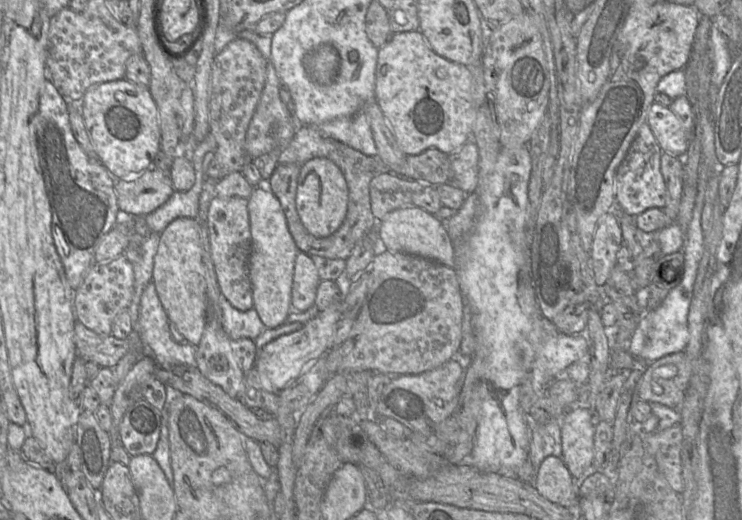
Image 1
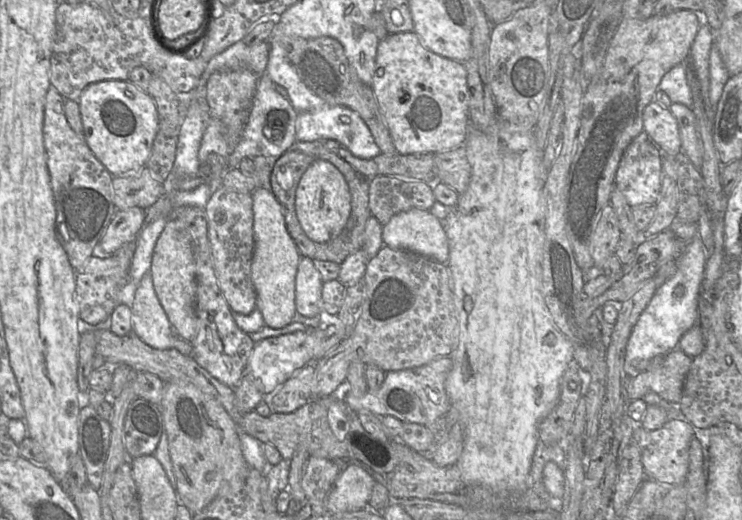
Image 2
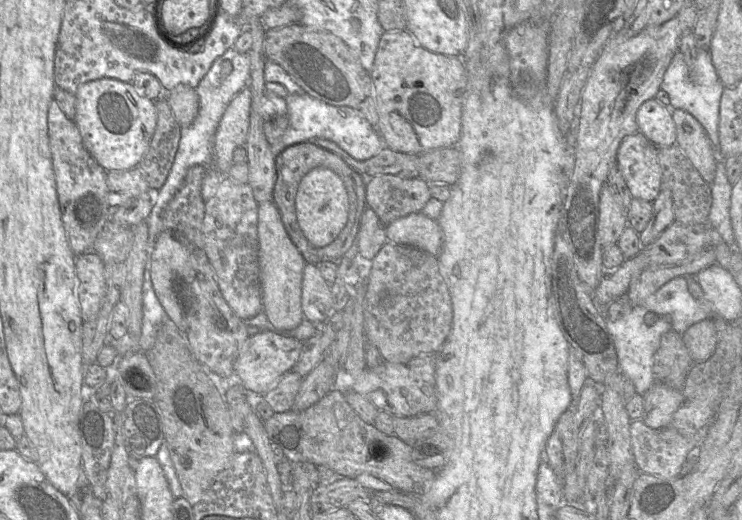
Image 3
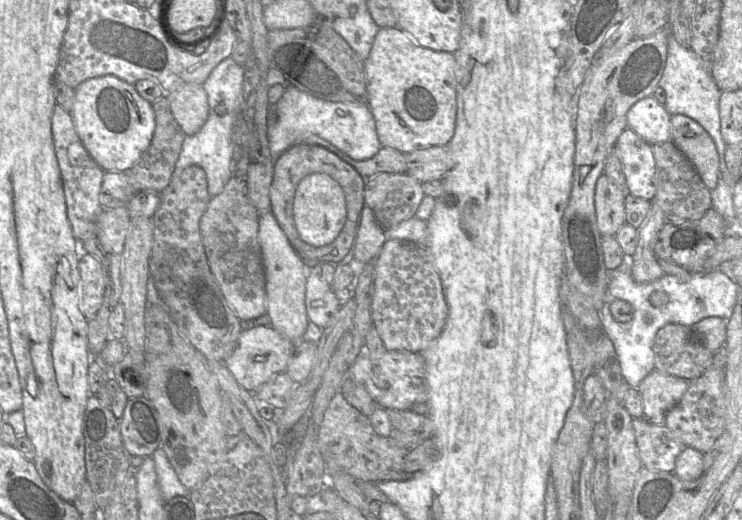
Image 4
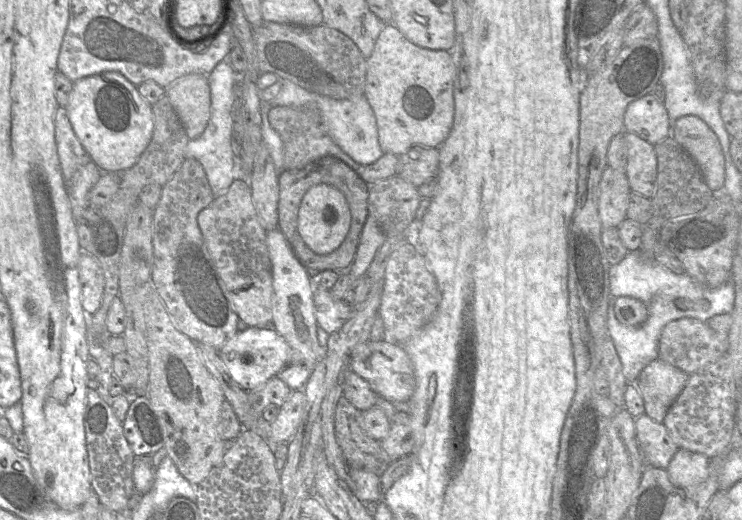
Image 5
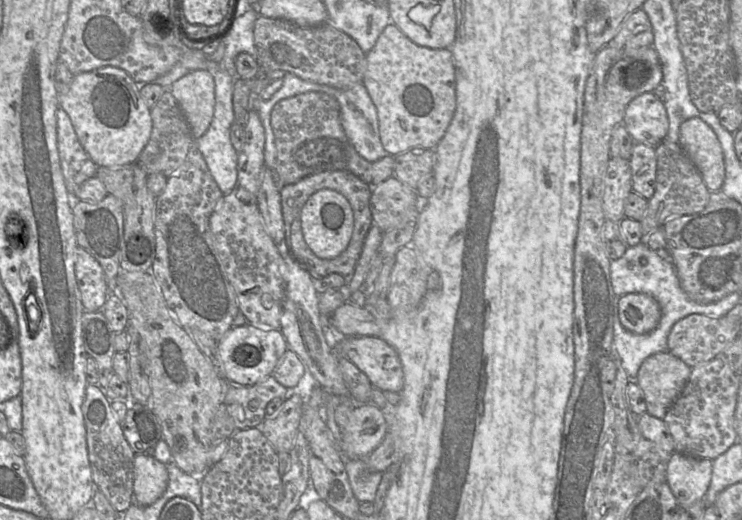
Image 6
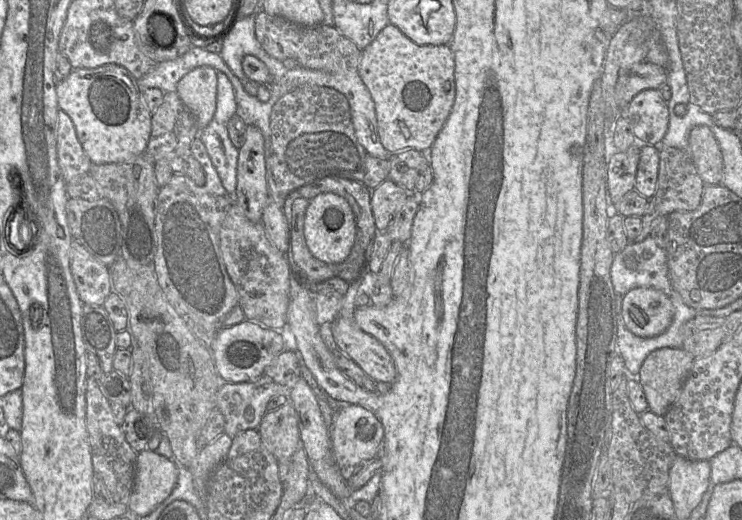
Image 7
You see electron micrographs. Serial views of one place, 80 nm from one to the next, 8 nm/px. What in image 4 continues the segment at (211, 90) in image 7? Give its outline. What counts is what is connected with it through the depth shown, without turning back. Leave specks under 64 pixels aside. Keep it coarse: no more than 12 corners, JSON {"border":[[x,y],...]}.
{"border":[[184,83],[166,93],[185,135],[205,124],[207,93]]}

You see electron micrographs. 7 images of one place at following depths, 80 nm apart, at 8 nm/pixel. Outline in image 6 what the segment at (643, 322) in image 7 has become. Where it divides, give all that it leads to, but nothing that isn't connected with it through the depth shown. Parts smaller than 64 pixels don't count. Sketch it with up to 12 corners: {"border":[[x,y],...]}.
{"border":[[646,293],[619,298],[621,324],[646,334],[661,319],[658,302]]}

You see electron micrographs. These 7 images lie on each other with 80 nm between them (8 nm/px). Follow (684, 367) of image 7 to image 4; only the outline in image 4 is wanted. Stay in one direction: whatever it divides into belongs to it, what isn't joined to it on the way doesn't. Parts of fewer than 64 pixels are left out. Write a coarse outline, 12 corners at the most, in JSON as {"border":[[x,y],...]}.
{"border":[[651,371],[637,387],[643,417],[665,425],[689,381]]}

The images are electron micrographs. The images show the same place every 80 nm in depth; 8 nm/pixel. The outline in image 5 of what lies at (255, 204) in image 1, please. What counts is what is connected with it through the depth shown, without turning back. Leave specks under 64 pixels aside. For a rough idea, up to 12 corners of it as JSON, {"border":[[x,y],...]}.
{"border":[[279,228],[267,231],[273,328],[311,371],[326,356],[314,285]]}

